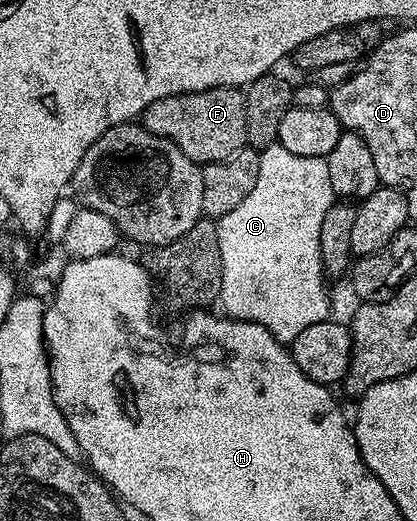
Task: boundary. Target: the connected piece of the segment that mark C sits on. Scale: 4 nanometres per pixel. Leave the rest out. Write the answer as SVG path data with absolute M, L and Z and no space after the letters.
M279 145L267 146L259 156L257 184L253 192L217 222L217 240L221 244L221 288L218 301L223 302L226 317L261 324L278 342L290 344L305 328L328 321L331 302L323 283L325 271L321 260L321 220L336 201L329 184L326 158L293 156Z

